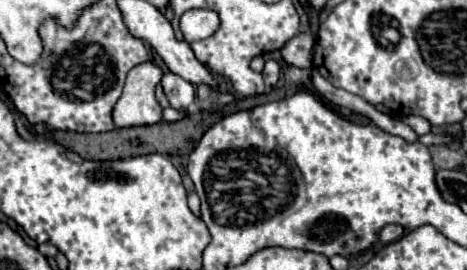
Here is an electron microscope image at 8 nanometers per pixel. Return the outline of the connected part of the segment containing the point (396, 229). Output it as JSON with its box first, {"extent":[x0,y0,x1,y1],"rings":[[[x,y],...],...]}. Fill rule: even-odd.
{"extent":[378,224,404,244],"rings":[[[388,224],[378,232],[378,242],[388,244],[388,242],[394,242],[396,238],[400,238],[402,234],[404,234],[404,228],[400,224]]]}

